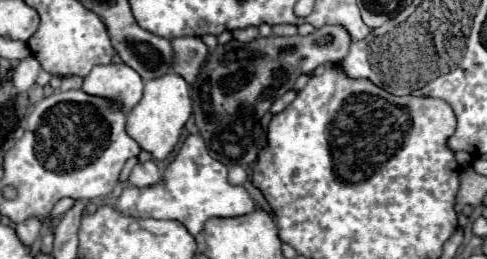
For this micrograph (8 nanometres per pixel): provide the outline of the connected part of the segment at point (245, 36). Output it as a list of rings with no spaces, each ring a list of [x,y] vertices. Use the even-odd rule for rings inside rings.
[[[256,26],[238,28],[238,30],[234,30],[232,34],[234,34],[234,38],[236,38],[236,40],[240,40],[240,42],[250,42],[250,40],[258,38],[258,28],[256,28]]]

